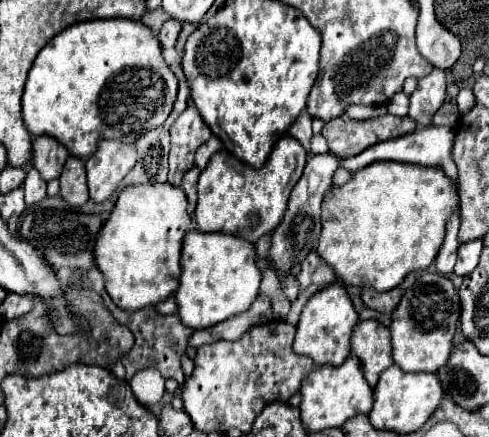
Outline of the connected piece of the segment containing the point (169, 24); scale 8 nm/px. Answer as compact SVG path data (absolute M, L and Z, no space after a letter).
M177 19L165 21L163 27L161 27L161 31L159 31L159 43L161 43L161 47L175 47L179 31L181 31L181 23L177 23Z

